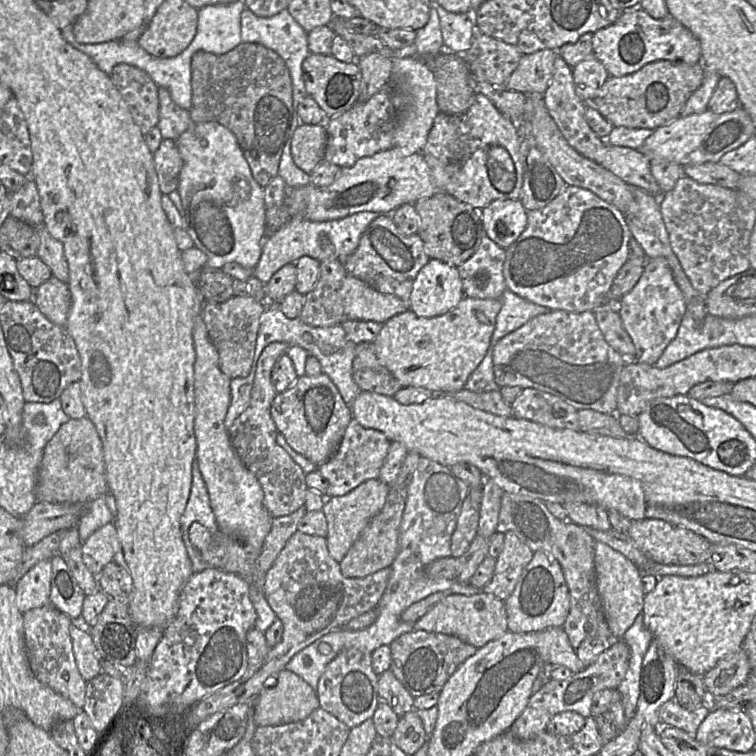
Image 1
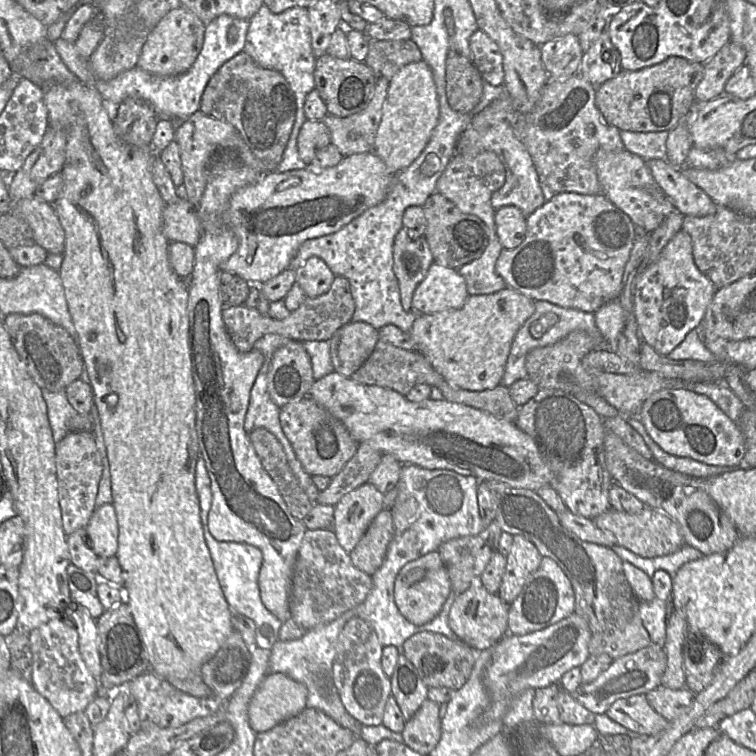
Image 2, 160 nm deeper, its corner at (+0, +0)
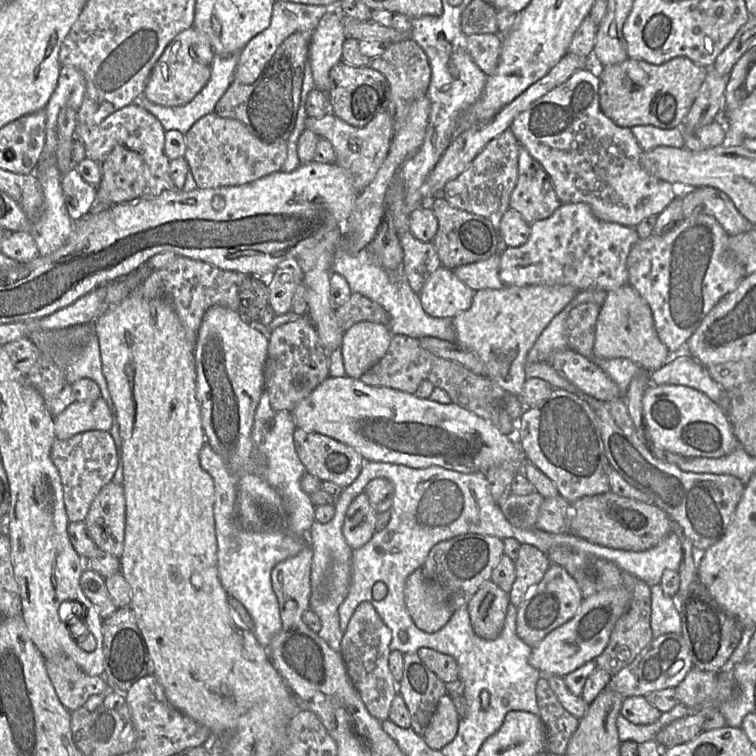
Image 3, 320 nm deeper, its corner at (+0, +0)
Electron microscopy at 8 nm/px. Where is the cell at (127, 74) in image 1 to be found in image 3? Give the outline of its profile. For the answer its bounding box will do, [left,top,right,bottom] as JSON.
[100,145,148,205]

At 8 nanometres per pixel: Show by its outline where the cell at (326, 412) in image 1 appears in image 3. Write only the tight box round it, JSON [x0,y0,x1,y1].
[294,427,366,488]

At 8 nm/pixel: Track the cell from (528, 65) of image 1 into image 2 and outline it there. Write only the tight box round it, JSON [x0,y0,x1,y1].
[541,34,584,79]

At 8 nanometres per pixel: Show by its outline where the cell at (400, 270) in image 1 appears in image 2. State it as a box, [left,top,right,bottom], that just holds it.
[393,229,434,312]

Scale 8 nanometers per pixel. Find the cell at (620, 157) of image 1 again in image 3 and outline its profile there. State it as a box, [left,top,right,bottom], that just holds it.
[700,187,754,236]

